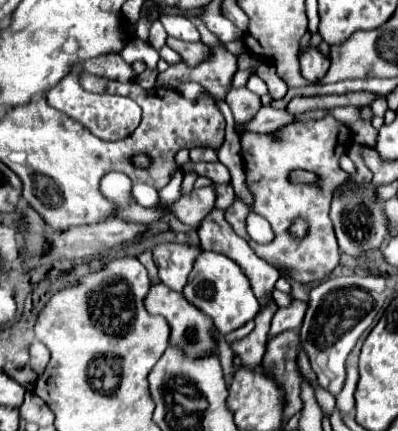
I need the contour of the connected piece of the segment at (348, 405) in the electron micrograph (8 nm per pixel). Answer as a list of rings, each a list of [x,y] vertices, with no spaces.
[[[349,371],[349,377],[347,377],[347,381],[345,381],[345,387],[343,387],[343,391],[337,395],[337,409],[339,409],[341,413],[355,411],[355,399],[353,399],[355,385],[357,385],[357,375],[355,375],[355,371]]]

